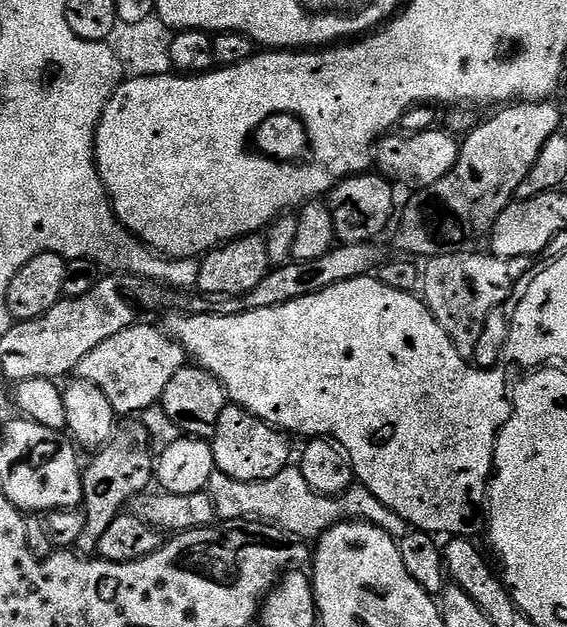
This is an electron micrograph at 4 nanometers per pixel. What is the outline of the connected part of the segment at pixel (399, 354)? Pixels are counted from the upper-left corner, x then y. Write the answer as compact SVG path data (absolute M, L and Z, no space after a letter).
M364 275L361 279L342 281L338 285L330 285L310 297L298 297L289 303L274 305L266 309L241 311L238 315L218 315L215 313L183 313L184 315L168 315L162 327L175 342L184 348L185 356L195 366L208 371L224 387L224 394L235 406L244 408L254 417L277 431L289 436L304 435L309 439L330 439L344 448L344 454L352 462L352 469L359 486L370 489L382 505L386 505L394 513L401 515L415 530L426 531L433 536L464 537L469 534L476 514L481 514L488 498L488 485L492 478L492 458L496 452L496 439L500 430L506 425L507 399L504 399L504 378L490 369L484 371L480 367L472 367L469 360L463 359L458 349L450 341L446 329L437 321L432 308L411 291L390 289L379 277Z

